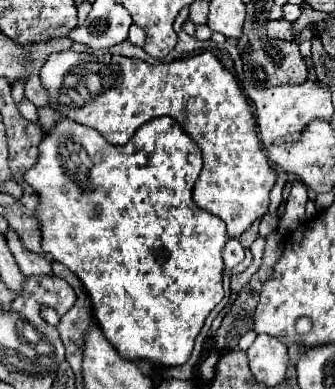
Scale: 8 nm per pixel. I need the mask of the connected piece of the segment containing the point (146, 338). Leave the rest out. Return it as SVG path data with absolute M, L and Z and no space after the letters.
M62 117L44 135L44 141L38 145L38 149L40 149L38 163L32 169L28 169L28 173L24 173L24 181L40 197L40 203L36 207L36 219L40 221L44 253L48 253L52 257L52 261L66 265L70 271L74 271L78 275L78 279L82 281L84 289L90 295L90 301L94 307L94 317L96 317L102 333L106 335L106 339L116 347L116 351L124 359L128 359L128 361L130 359L132 361L146 359L154 365L166 365L166 367L184 365L190 359L194 339L200 333L204 319L224 297L224 291L222 291L222 269L224 269L222 249L224 249L224 243L228 239L226 225L216 215L210 215L208 211L200 209L192 199L192 189L194 189L194 183L196 183L200 169L202 169L200 147L186 135L186 131L172 117L156 117L156 119L144 123L126 145L112 145L96 129L80 125L68 117Z

